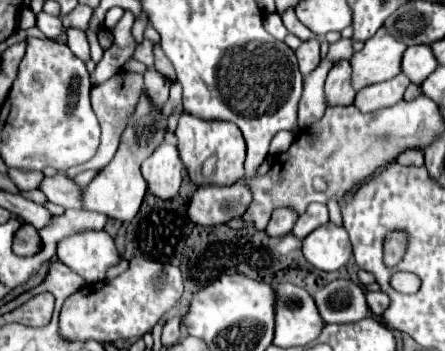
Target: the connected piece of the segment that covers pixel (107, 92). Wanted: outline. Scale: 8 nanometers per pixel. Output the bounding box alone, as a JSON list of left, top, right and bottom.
[64,72,142,176]

